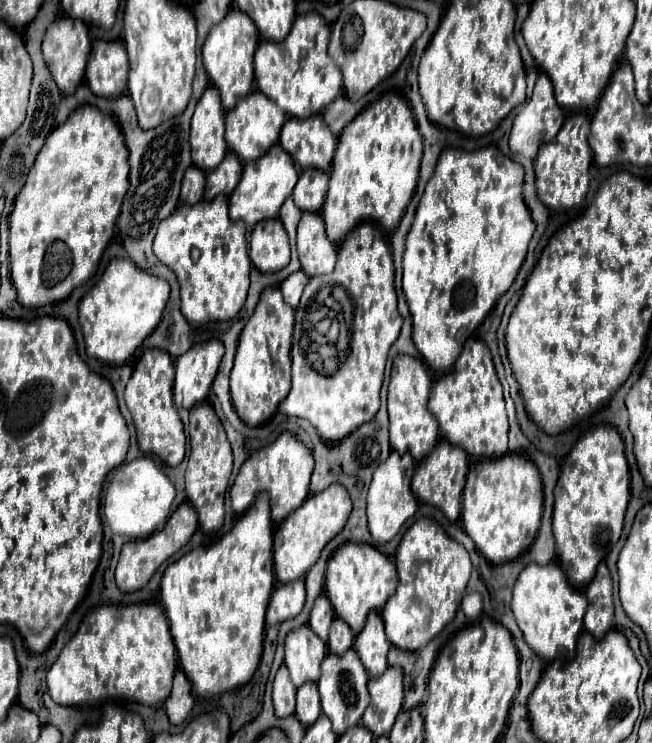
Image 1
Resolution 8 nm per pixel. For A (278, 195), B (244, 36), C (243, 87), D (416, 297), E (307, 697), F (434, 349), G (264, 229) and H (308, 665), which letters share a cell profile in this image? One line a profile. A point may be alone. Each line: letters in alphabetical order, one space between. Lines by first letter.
A
B C
D F
E
G
H

